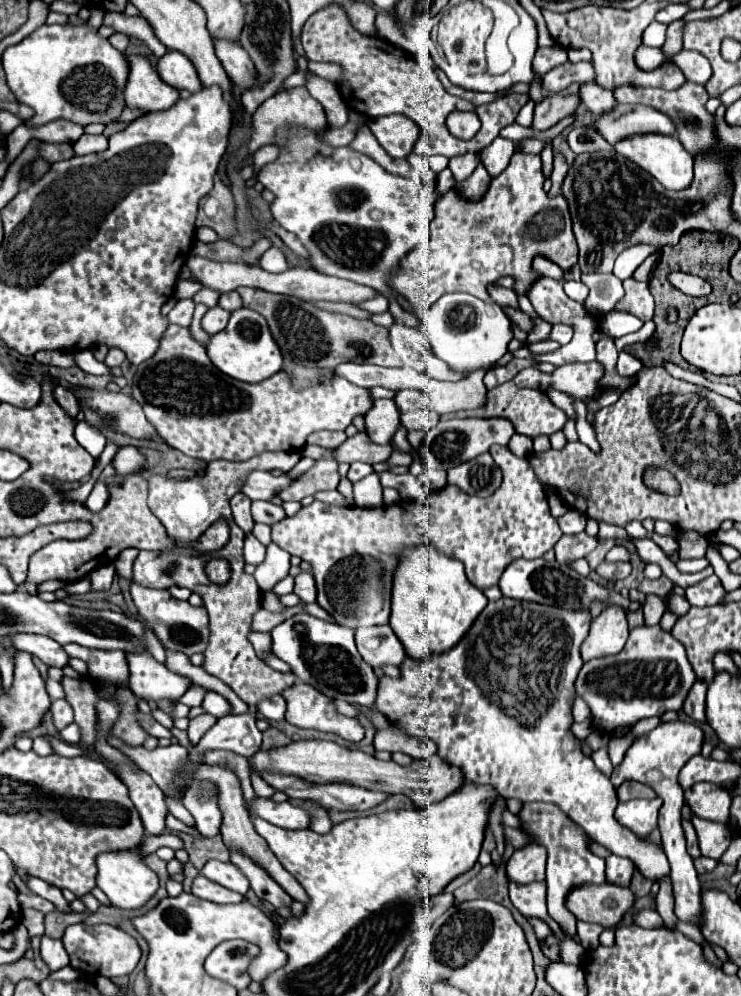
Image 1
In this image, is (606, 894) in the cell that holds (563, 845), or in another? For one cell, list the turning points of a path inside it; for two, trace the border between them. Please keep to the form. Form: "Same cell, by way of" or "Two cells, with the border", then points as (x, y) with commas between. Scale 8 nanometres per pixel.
Two cells, with the border (577, 920), (565, 906), (568, 893), (576, 885), (583, 885), (584, 883), (602, 884), (605, 882)

